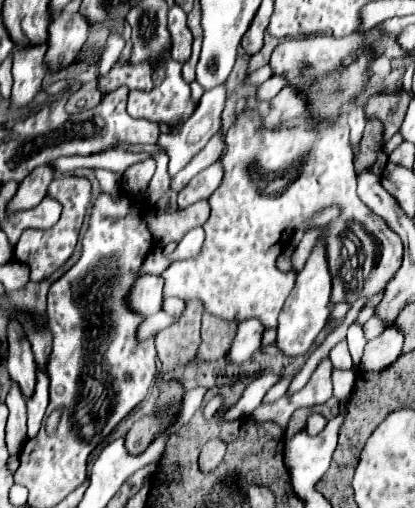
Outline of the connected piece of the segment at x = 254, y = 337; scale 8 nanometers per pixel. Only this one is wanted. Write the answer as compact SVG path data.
M248 318L242 320L236 332L236 338L228 350L228 360L242 364L250 360L250 356L260 348L264 326L258 322L258 318Z

